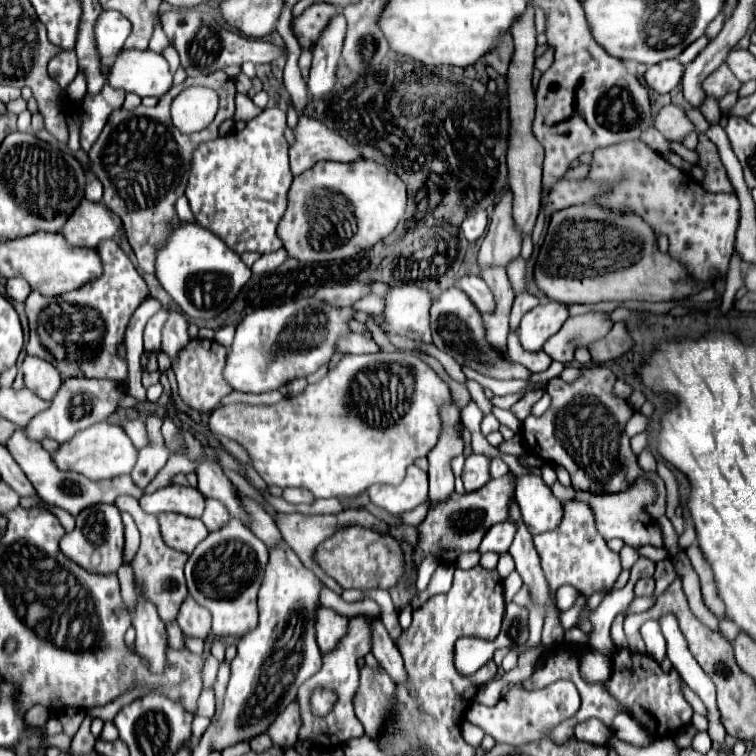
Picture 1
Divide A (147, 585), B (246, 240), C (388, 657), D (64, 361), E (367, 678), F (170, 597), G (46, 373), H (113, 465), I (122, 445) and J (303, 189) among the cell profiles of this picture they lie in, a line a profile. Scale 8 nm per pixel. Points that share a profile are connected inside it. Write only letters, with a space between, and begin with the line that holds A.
A F
B
C
D
E
G
H I
J

